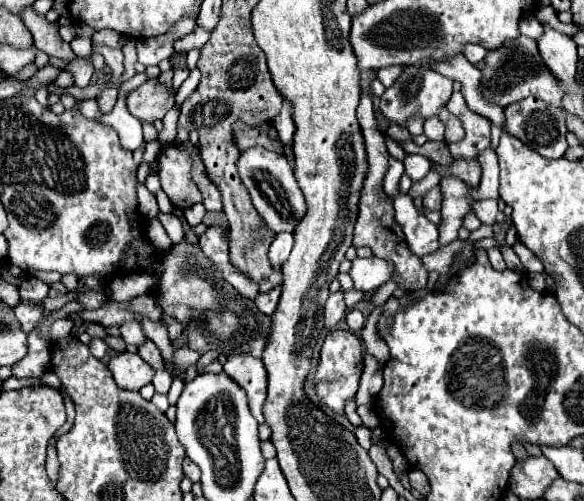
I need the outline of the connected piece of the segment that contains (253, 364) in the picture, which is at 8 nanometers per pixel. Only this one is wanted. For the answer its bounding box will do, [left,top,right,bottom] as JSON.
[224,353,266,423]

